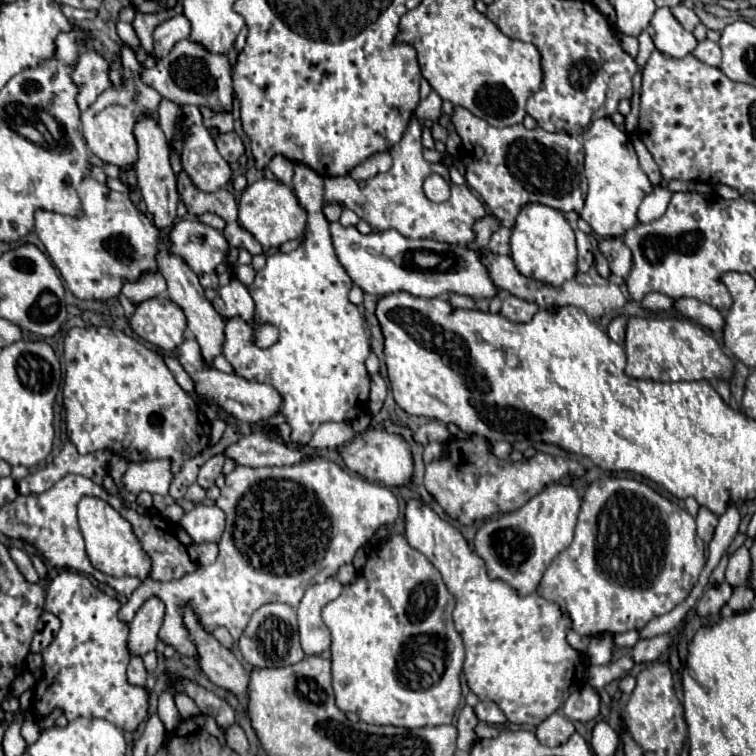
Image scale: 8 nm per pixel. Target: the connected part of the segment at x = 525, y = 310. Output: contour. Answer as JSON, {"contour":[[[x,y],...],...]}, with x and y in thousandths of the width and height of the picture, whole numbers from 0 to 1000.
{"contour":[[[667,389],[664,392],[664,410],[661,410],[661,415],[669,418],[672,423],[683,426],[683,429],[701,426],[709,413],[712,413],[712,405],[706,399],[690,397],[690,394],[677,392],[677,389]]]}

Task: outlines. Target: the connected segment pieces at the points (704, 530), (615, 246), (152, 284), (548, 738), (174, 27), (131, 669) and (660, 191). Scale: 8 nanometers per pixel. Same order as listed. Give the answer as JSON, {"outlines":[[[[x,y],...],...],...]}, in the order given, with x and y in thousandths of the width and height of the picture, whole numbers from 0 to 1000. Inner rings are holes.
{"outlines":[[[[926,672],[921,693],[923,693],[923,709],[937,720],[942,714],[942,709],[944,709],[944,701],[947,701],[947,693],[950,693],[950,683],[942,680],[937,672]]],[[[802,315],[791,323],[791,328],[802,339],[810,362],[831,368],[831,362],[836,357],[836,333],[823,320],[823,315]]],[[[190,362],[180,376],[164,373],[161,389],[180,405],[190,397],[206,394],[212,389],[220,386],[220,370],[214,368],[214,362]]],[[[743,942],[730,944],[725,952],[720,952],[709,963],[709,974],[712,974],[714,984],[720,984],[720,987],[749,984],[751,976],[757,974],[757,968],[762,968],[762,963],[759,963],[759,958]]],[[[235,19],[220,29],[214,29],[206,40],[204,40],[204,77],[217,77],[233,56],[238,56],[241,50],[251,48],[251,29],[246,21]]],[[[175,868],[172,881],[169,881],[169,902],[180,905],[180,907],[190,907],[193,905],[193,884],[185,868]]],[[[876,246],[865,249],[865,251],[849,265],[847,278],[844,278],[844,291],[847,291],[847,294],[862,294],[862,291],[873,288],[873,286],[881,280],[881,275],[884,275],[886,262],[889,262],[889,254],[886,254],[884,249],[876,249]]]]}

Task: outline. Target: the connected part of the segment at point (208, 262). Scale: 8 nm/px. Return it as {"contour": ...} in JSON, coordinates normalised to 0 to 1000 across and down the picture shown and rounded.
{"contour":[[[238,291],[220,310],[225,333],[235,336],[259,362],[275,362],[296,347],[302,320],[280,299],[262,291]]]}

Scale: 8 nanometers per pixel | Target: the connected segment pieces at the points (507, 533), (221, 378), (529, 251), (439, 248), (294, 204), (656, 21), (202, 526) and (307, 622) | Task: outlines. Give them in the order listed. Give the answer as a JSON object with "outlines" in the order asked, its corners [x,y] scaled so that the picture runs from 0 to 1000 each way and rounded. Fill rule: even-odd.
{"outlines":[[[[728,640],[690,672],[643,688],[630,704],[627,728],[640,738],[648,765],[661,765],[696,788],[712,778],[725,746],[757,720],[765,675],[767,659],[757,643]]],[[[249,447],[241,452],[241,458],[235,460],[235,476],[246,487],[246,492],[254,497],[254,503],[259,505],[259,519],[265,521],[265,529],[267,532],[275,529],[275,532],[294,537],[312,556],[328,558],[328,561],[341,561],[347,556],[354,556],[354,553],[370,548],[373,529],[370,529],[370,521],[365,519],[365,513],[360,513],[357,508],[323,503],[312,495],[296,495],[296,492],[288,492],[286,487],[272,487],[270,476],[265,471],[265,458],[257,447]]],[[[696,270],[683,286],[675,315],[677,344],[688,362],[730,378],[743,378],[762,362],[762,317],[759,304],[741,278],[720,270]]],[[[447,294],[437,296],[444,339],[466,373],[487,389],[511,392],[519,386],[540,386],[556,394],[587,394],[593,389],[614,389],[627,397],[651,397],[664,386],[653,376],[638,344],[638,333],[624,325],[587,323],[577,317],[534,315],[524,304],[479,312],[471,302],[455,302]],[[529,320],[529,323],[526,323]]],[[[347,235],[320,254],[320,262],[315,267],[315,294],[354,331],[368,328],[381,317],[397,315],[405,302],[405,280],[397,275],[386,249],[368,238]]],[[[870,11],[860,34],[857,45],[865,53],[865,61],[870,69],[876,69],[884,77],[905,77],[918,69],[921,50],[915,42],[907,42],[899,29],[889,21],[886,11]]],[[[259,667],[238,688],[238,696],[262,717],[288,717],[299,693],[299,680],[286,667]]],[[[434,765],[431,770],[426,772],[415,772],[405,780],[399,796],[394,799],[394,825],[397,825],[397,852],[399,852],[399,860],[402,865],[429,865],[434,862],[437,857],[437,849],[439,849],[439,841],[434,836],[434,828],[426,823],[426,804],[429,799],[444,794],[444,788],[450,788],[452,783],[452,772],[444,767],[444,765]]]]}

